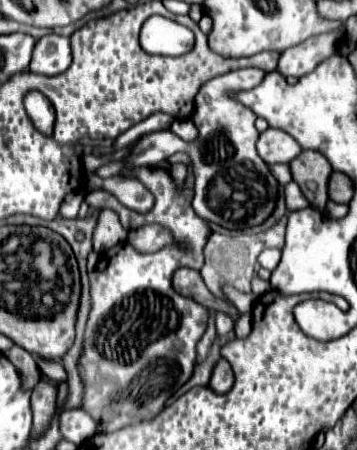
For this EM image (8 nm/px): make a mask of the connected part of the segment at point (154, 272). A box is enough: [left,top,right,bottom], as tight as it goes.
[79,166,209,432]

